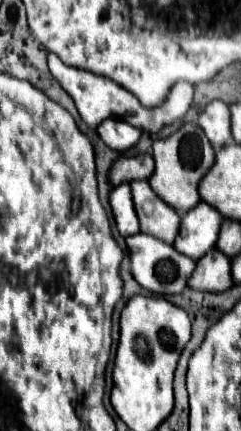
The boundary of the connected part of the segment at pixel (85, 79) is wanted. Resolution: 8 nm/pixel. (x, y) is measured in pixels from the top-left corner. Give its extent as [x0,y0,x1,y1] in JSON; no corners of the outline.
[49,53,193,133]

